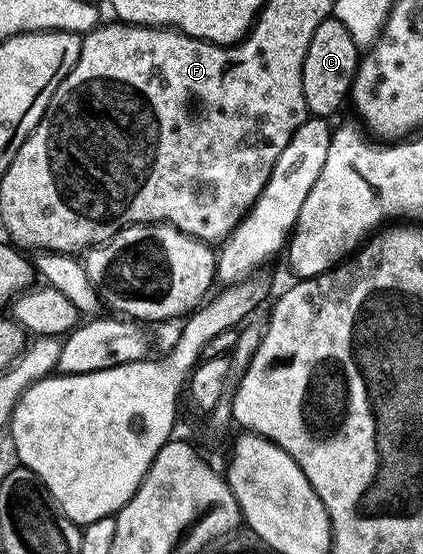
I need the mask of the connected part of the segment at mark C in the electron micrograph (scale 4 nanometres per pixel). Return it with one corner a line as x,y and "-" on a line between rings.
334,17
326,19
313,36
313,45
309,45
309,57
305,57
305,105
314,118
330,120
344,106
348,106
355,77
359,72
361,49
357,41
341,21

